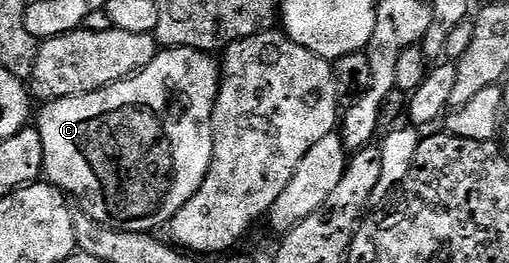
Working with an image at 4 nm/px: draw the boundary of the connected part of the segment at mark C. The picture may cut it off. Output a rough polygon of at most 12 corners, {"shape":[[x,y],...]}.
{"shape":[[213,54],[51,99],[45,178],[157,232],[214,156]]}

